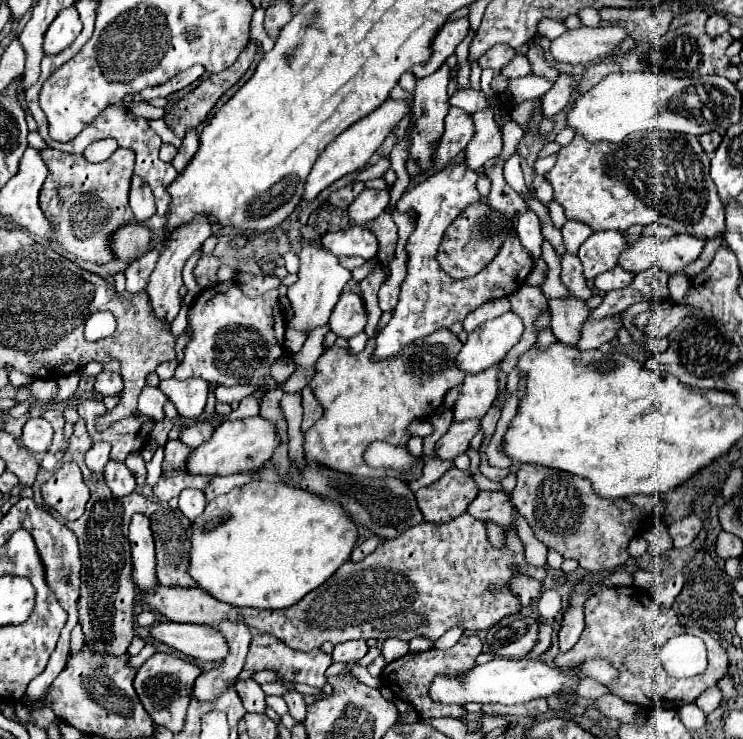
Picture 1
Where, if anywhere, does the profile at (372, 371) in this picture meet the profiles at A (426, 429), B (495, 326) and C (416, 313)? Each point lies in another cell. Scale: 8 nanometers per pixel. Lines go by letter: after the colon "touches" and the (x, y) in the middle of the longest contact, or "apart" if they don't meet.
A: touches (408, 427)
B: touches (456, 359)
C: touches (403, 346)

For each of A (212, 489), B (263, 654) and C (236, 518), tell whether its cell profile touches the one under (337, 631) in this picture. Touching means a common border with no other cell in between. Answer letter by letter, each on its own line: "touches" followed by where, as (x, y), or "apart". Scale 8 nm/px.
A: apart
B: touches (285, 642)
C: touches (270, 608)

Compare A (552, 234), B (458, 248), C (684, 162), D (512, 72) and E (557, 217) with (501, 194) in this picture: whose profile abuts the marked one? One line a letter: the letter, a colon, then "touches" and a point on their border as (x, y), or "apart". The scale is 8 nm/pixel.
A: touches (525, 203)
B: touches (498, 210)
C: apart
D: apart
E: apart

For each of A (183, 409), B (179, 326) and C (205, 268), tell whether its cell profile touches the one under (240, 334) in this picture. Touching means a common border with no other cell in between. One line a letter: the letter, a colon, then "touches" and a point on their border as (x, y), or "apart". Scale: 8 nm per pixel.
A: touches (194, 377)
B: touches (187, 316)
C: touches (210, 287)

